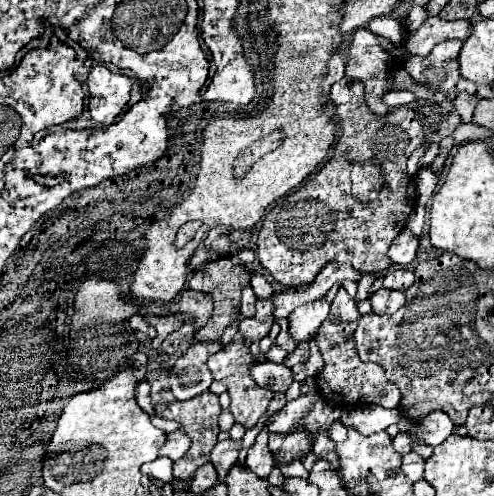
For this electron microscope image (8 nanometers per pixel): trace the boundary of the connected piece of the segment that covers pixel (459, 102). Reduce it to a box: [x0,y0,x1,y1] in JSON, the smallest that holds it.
[454,92,478,122]

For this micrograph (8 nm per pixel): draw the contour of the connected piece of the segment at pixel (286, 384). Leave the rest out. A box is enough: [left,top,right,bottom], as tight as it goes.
[252,362,294,392]

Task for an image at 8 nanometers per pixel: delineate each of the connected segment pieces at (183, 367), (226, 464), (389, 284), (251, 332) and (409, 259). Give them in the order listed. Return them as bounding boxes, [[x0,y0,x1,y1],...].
[[170,340,224,400],[212,440,242,480],[384,268,414,290],[240,300,274,344],[388,228,418,266]]

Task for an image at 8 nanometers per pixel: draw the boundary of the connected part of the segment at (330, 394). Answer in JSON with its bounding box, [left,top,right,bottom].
[316,288,400,408]

